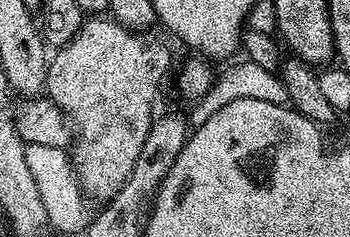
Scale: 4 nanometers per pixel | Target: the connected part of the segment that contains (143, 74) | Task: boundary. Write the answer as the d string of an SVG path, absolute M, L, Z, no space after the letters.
M86 18L79 32L55 52L58 53L53 53L46 65L45 95L72 122L72 147L68 155L83 192L95 201L108 201L128 182L128 174L132 174L132 166L140 158L144 138L148 138L148 130L154 125L154 99L170 68L170 48L154 34L134 32L113 18Z

